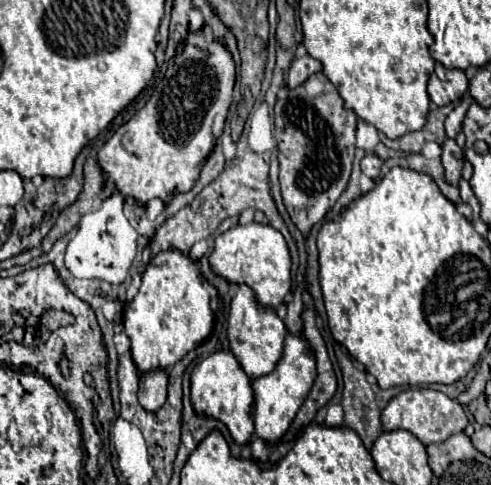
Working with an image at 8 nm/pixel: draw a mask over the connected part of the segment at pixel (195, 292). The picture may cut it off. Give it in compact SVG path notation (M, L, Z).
M178 249L160 251L148 263L146 271L142 273L142 285L140 285L136 297L128 303L128 307L124 311L124 331L132 343L132 357L134 357L136 367L142 373L148 373L152 369L172 367L210 335L212 325L214 325L214 313L210 307L210 291L200 273L198 263L190 255L186 255Z

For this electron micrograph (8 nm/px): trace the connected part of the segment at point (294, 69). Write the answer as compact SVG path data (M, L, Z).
M310 55L294 59L290 65L290 73L288 73L288 87L294 89L294 87L302 85L312 73L318 73L318 71L322 71L322 63L312 59Z

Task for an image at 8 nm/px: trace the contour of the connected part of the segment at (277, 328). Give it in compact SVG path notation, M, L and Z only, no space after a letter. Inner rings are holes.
M240 285L236 297L230 305L230 317L228 317L228 341L230 349L234 351L236 359L244 367L244 371L256 379L264 373L270 373L276 365L276 361L282 357L284 349L284 337L286 337L286 325L276 315L272 307L264 307L258 303L256 293L248 285Z

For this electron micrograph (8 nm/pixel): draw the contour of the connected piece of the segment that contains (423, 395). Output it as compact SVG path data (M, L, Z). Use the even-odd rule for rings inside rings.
M430 387L402 391L386 405L386 409L382 413L382 427L386 431L406 429L406 431L414 433L424 445L440 443L440 441L448 439L450 435L464 431L466 425L468 425L468 421L466 421L466 413L464 413L462 405L458 401L450 399L448 395L444 395L442 391L434 391Z

